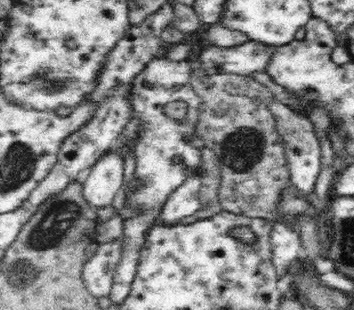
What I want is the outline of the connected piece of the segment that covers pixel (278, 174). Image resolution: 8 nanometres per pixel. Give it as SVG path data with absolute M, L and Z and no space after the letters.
M197 59L190 62L191 83L195 93L200 97L196 132L206 141L206 148L213 151L218 159L222 173L222 186L218 201L223 210L251 218L271 220L291 228L291 232L300 232L301 214L290 213L282 207L284 193L290 187L290 167L286 158L287 145L278 132L278 122L273 114L273 105L277 105L274 91L259 83L256 75L239 75L238 73L205 73L203 64Z

